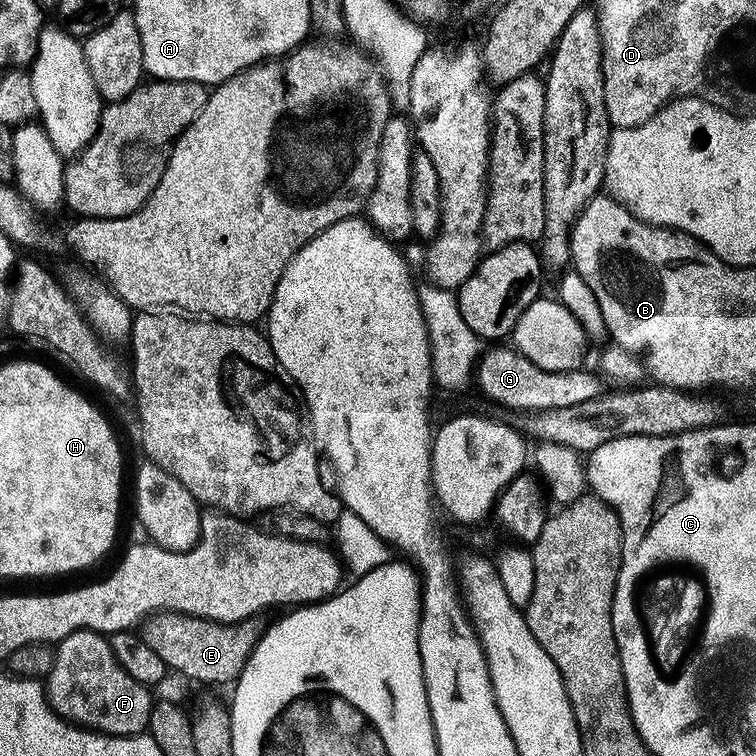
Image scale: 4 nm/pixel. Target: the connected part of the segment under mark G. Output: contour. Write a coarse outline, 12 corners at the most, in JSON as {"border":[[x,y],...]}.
{"border":[[512,346],[481,355],[474,384],[513,413],[578,406],[595,371],[551,372]]}

